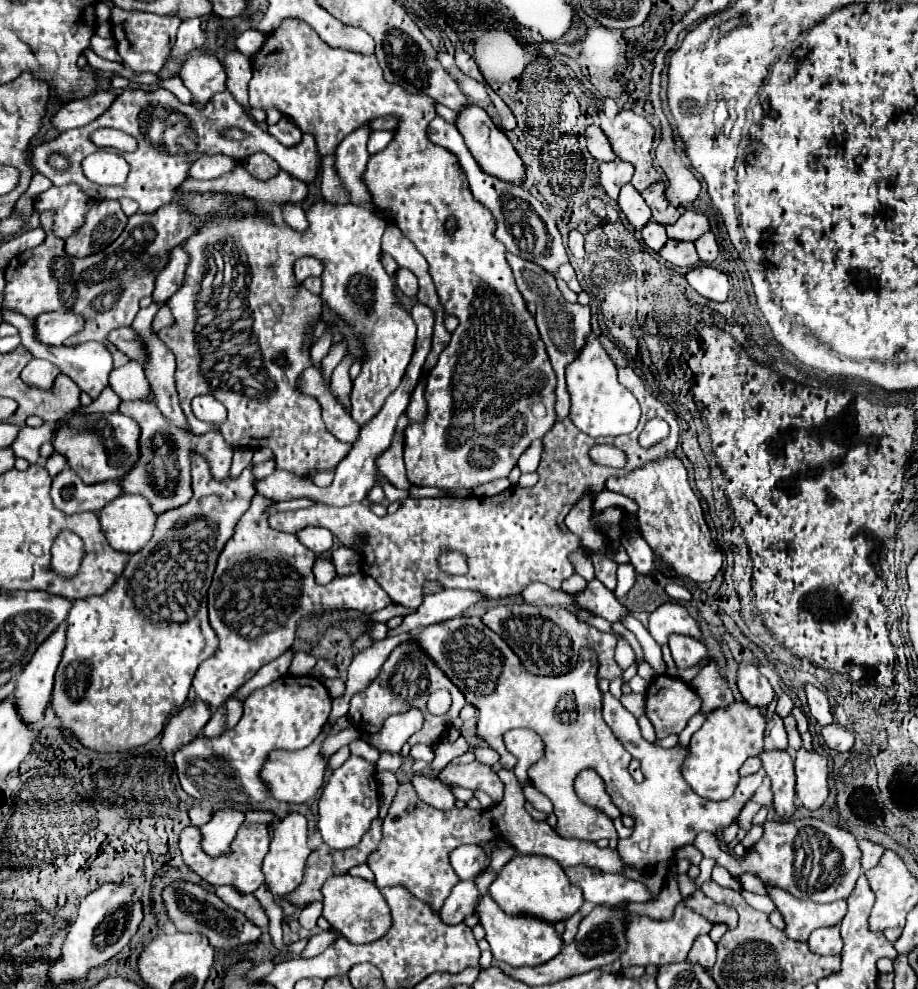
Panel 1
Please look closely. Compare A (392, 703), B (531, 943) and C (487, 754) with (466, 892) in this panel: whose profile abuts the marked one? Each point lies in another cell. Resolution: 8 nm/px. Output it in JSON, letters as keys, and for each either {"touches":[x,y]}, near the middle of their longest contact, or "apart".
{"A":"apart","B":{"touches":[476,903]},"C":"apart"}

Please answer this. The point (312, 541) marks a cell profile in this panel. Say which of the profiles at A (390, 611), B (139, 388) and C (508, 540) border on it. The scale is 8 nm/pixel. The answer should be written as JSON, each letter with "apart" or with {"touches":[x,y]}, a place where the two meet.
{"A":"apart","B":"apart","C":{"touches":[321,527]}}

